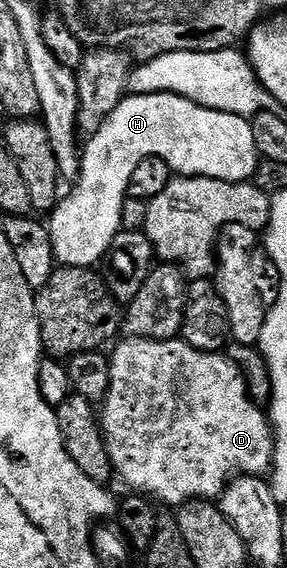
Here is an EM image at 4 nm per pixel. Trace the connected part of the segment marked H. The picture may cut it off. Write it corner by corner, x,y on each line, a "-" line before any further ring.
167,93
130,94
88,138
89,144
83,147
81,178
47,219
56,262
67,267
96,268
97,262
108,256
117,232
122,230
123,205
131,173
139,161
154,155
167,161
170,172
182,176
247,183
254,178
259,160
253,125
246,116
207,109

